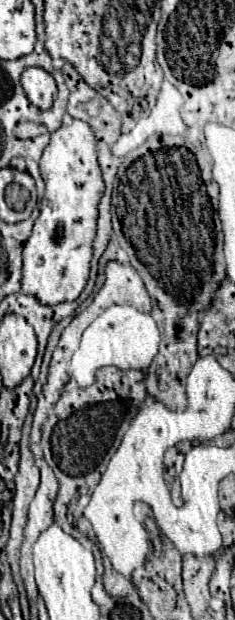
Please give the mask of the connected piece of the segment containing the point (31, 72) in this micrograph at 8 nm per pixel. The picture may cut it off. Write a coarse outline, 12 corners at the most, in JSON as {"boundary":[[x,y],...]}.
{"boundary":[[45,69],[21,75],[27,99],[41,111],[53,105],[57,87]]}

